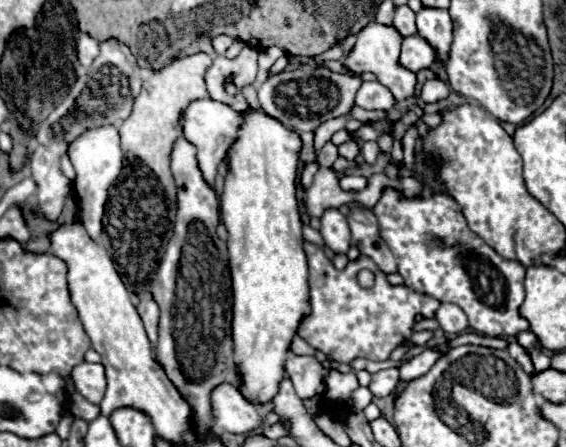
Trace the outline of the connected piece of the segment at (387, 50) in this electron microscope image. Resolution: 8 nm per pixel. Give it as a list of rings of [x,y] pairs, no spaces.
[[[371,22],[367,28],[363,28],[359,32],[357,42],[351,48],[351,52],[343,56],[343,66],[349,72],[373,72],[379,78],[379,82],[391,90],[391,94],[395,96],[397,102],[407,100],[413,96],[413,90],[415,90],[415,74],[405,70],[399,64],[401,40],[403,40],[403,36],[393,26],[383,26],[383,24]]]

